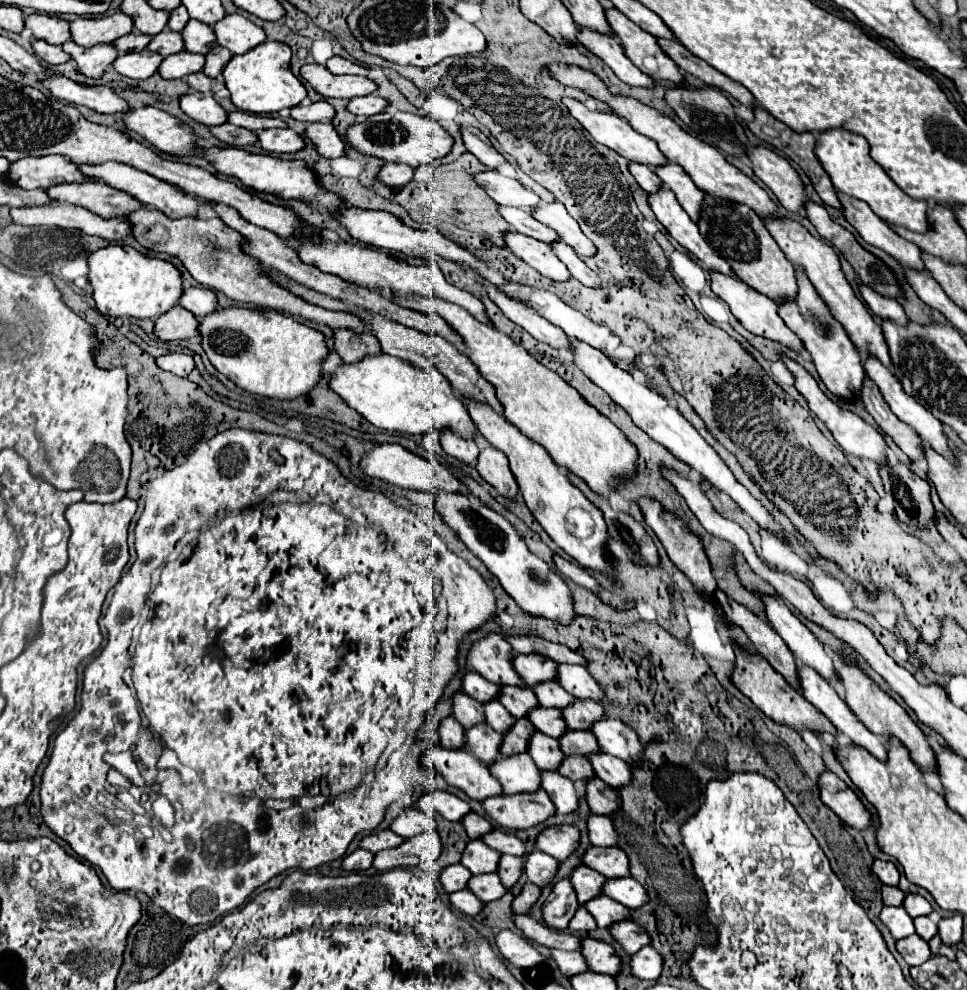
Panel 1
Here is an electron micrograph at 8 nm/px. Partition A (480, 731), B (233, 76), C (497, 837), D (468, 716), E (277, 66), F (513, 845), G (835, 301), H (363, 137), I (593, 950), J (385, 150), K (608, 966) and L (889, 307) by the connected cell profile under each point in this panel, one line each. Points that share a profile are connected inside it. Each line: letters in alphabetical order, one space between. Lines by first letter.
A
B E
C F
D
G
H J
I K
L

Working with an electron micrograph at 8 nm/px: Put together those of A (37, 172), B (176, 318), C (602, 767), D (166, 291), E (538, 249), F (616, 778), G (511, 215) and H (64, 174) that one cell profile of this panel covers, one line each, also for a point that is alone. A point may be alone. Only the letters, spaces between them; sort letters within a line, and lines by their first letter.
A H
B
C F
D
E
G

